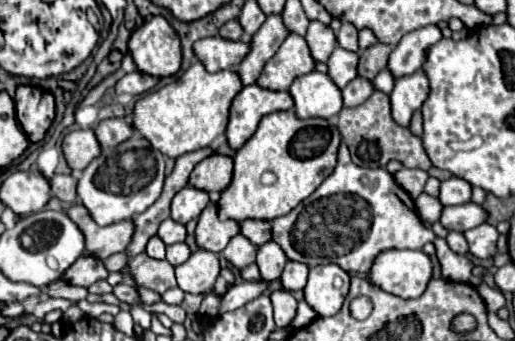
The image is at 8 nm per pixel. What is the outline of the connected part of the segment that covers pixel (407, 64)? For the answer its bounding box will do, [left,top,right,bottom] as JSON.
[387,26,441,78]

